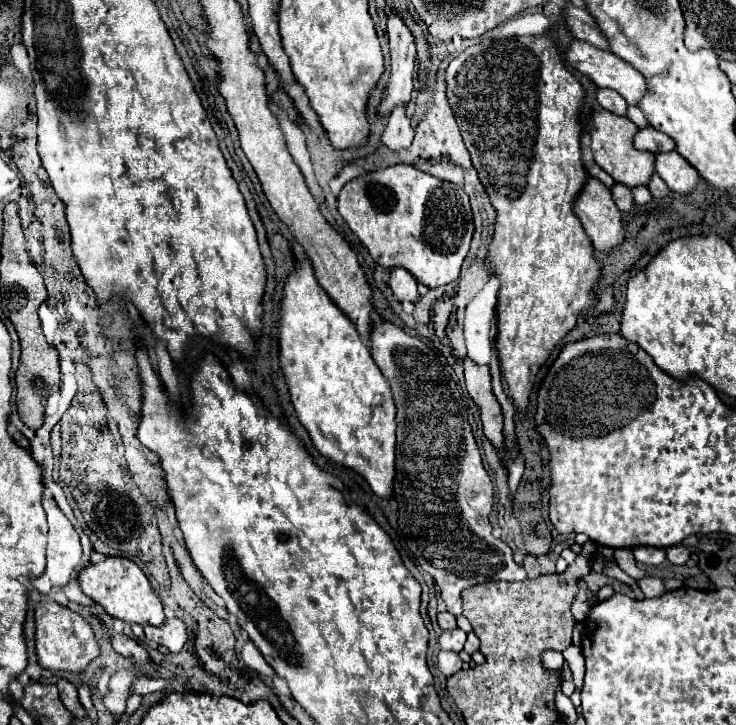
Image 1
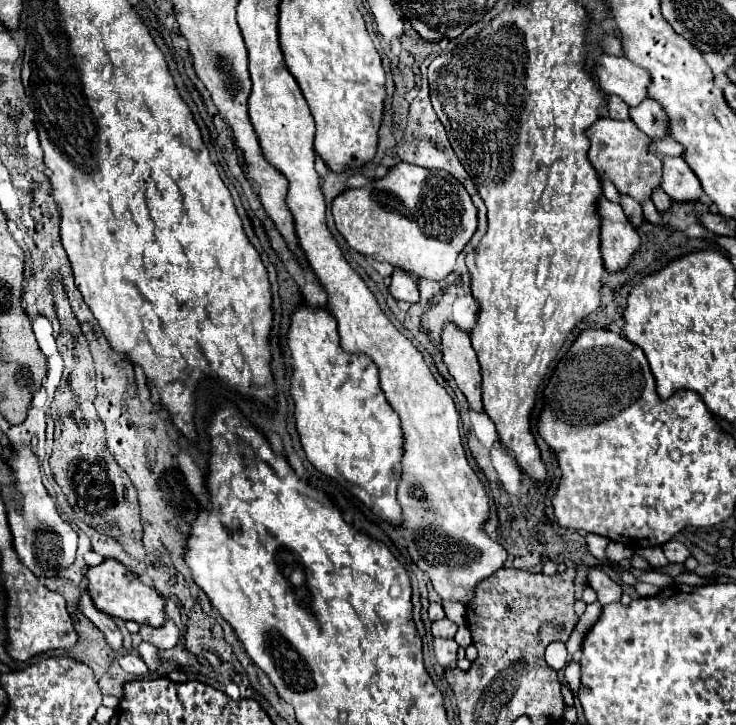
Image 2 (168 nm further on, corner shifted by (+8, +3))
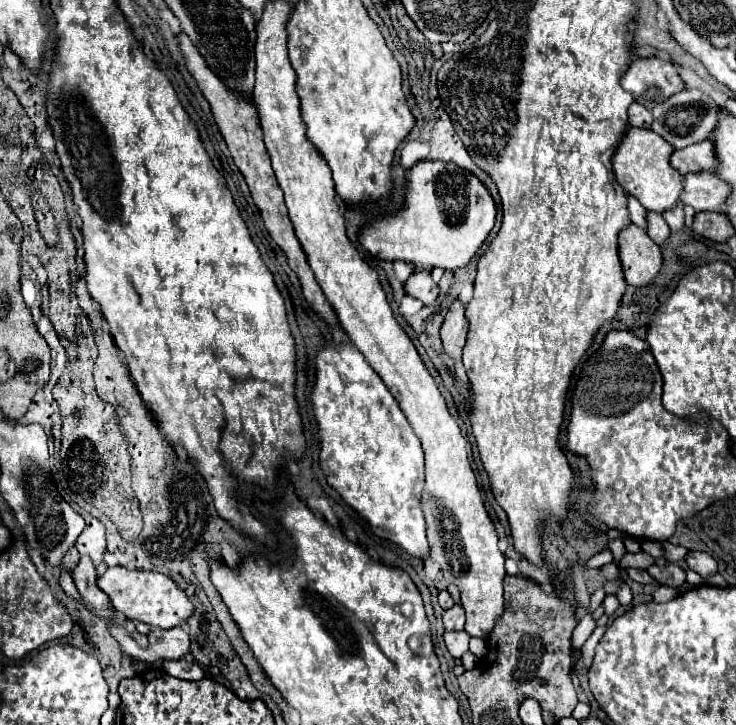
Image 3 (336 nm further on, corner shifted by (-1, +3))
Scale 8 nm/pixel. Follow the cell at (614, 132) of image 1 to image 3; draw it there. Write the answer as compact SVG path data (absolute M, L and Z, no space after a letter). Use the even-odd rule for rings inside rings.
M628 127L612 155L612 171L616 181L624 187L626 193L634 195L648 211L664 213L678 201L678 195L682 191L682 175L668 161L672 151L674 147L662 137L658 137L654 131Z

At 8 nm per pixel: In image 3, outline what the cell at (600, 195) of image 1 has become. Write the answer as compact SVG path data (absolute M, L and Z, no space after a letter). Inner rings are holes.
M634 223L628 225L618 237L618 253L628 285L640 287L652 283L662 267L660 247L648 237L648 233Z

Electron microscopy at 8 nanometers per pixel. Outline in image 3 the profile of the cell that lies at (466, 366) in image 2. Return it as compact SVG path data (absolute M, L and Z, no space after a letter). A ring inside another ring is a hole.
M454 301L444 317L440 333L442 333L444 351L456 361L460 361L460 357L462 357L466 331L468 331L468 321L464 317L464 305L460 301Z

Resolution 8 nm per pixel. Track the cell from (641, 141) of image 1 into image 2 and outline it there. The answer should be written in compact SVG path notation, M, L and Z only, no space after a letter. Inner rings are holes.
M665 137L665 141L653 141L649 149L657 157L677 157L677 155L683 155L685 153L683 145L677 143L675 139L671 139L671 137Z

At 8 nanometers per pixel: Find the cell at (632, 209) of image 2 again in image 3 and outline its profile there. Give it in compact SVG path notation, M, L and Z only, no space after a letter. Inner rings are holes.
M648 213L646 219L648 219L648 229L646 231L648 231L650 239L656 241L662 247L664 241L666 241L666 237L668 237L668 233L670 233L664 217L660 213Z

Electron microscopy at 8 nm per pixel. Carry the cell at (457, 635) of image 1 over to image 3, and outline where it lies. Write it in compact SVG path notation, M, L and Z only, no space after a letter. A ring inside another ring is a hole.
M454 605L452 609L448 609L448 611L444 613L442 621L444 621L444 629L446 629L446 631L462 631L462 629L464 629L464 623L466 623L466 619L464 619L464 609L462 609L460 605Z

